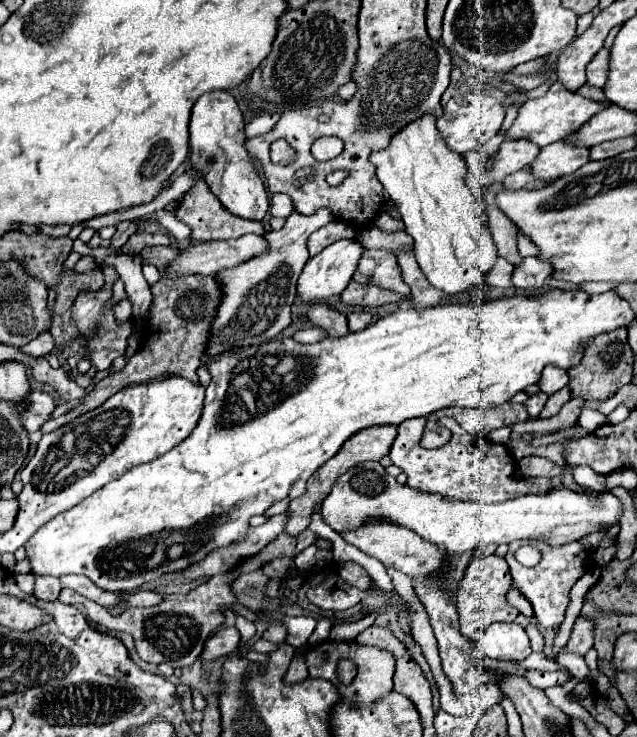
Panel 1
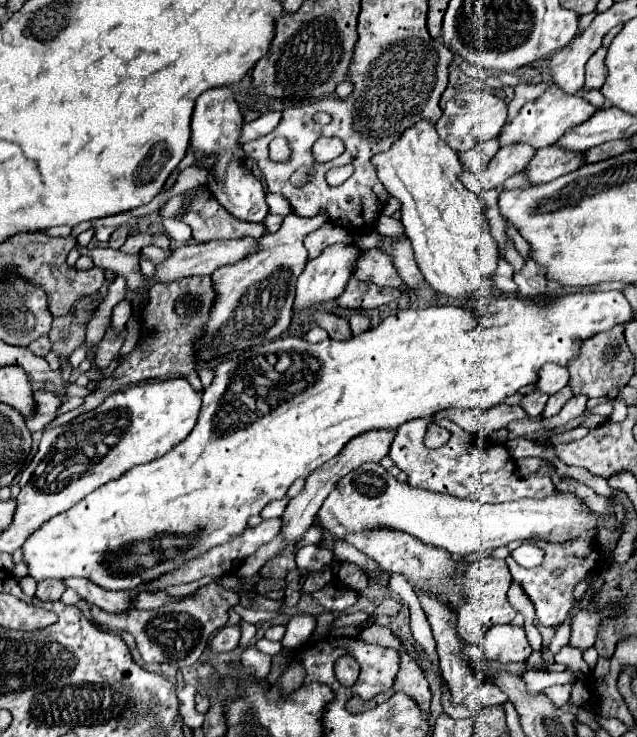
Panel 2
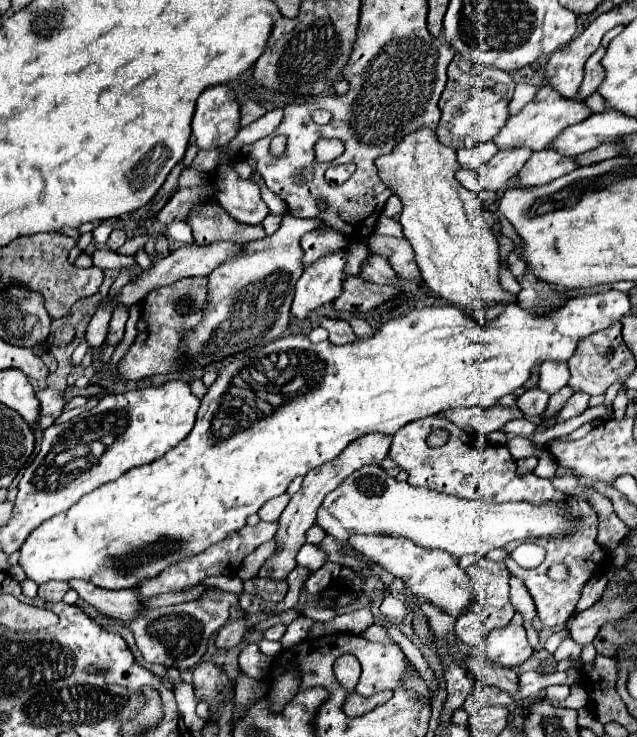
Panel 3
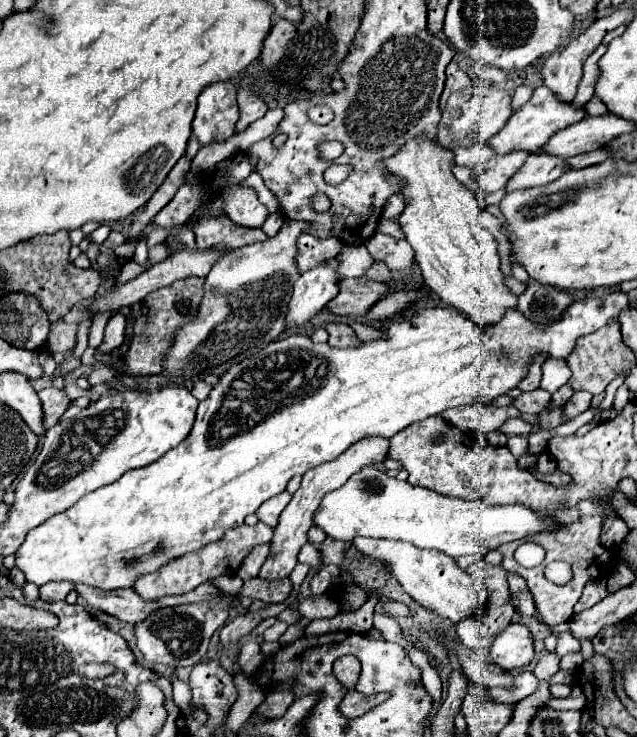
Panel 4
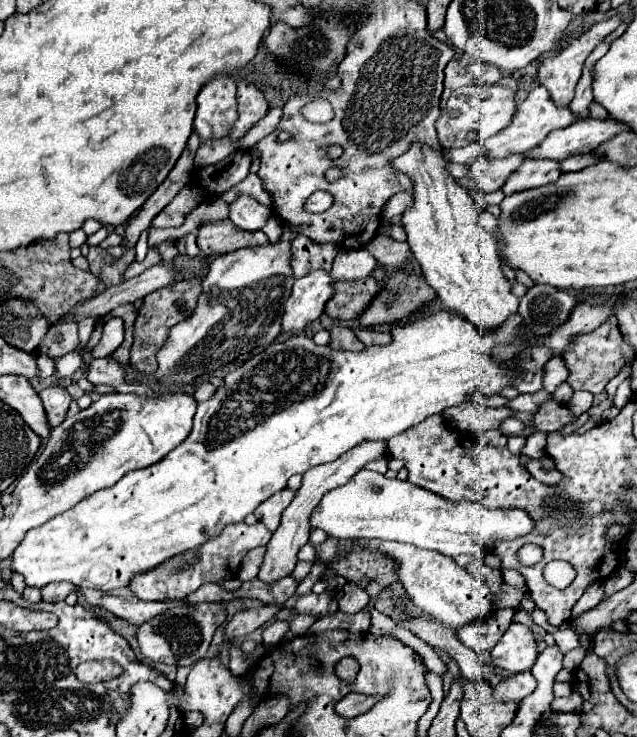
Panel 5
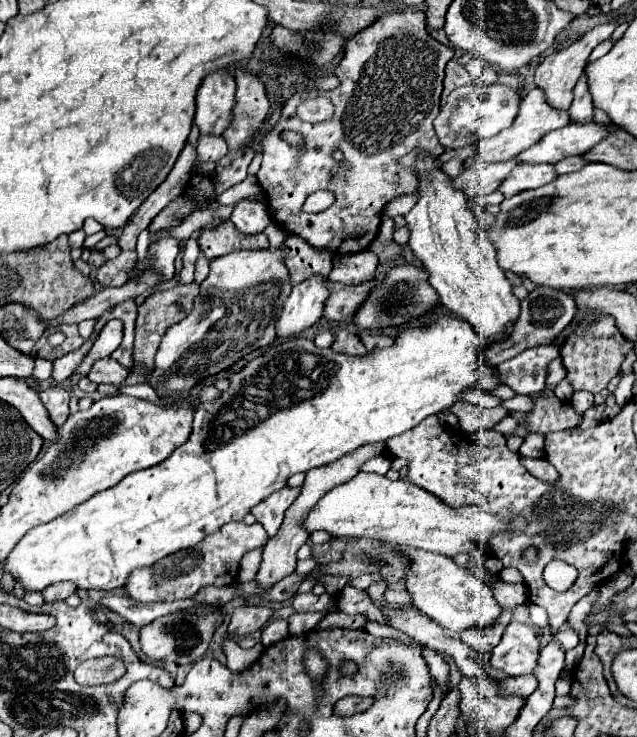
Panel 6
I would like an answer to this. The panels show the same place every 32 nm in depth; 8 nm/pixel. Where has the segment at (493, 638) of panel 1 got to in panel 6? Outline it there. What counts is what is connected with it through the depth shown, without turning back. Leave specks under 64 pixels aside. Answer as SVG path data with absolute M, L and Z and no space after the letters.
M510 622L500 644L492 650L490 664L508 676L532 674L540 654L540 640L528 624Z

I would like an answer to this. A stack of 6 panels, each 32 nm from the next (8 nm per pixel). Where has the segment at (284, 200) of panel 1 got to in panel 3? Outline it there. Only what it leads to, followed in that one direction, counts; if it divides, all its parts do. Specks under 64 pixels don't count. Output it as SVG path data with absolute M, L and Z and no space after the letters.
M256 180L256 182L258 182L258 184L260 184L260 188L262 188L262 198L264 198L266 206L270 208L270 214L280 214L280 216L284 216L284 214L288 212L288 208L286 208L284 200L282 200L278 194L270 192L270 190L264 186L264 182L262 182L262 180Z

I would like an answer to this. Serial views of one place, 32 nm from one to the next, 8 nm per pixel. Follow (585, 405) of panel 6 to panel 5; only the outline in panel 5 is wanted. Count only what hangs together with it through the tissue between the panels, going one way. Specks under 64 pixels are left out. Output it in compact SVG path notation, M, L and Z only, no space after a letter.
M574 392L572 400L568 402L568 410L576 416L590 410L592 406L592 394L590 392Z

